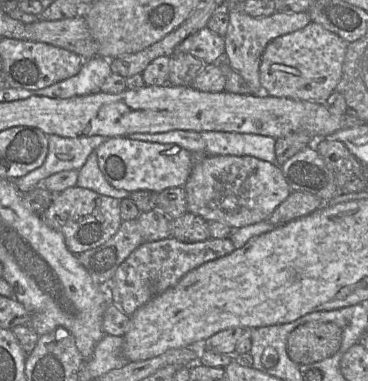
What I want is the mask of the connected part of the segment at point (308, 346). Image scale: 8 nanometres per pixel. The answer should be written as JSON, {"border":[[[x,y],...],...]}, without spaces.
{"border":[[[311,321],[292,330],[286,343],[289,358],[308,365],[333,356],[341,346],[342,330],[333,322]]]}

